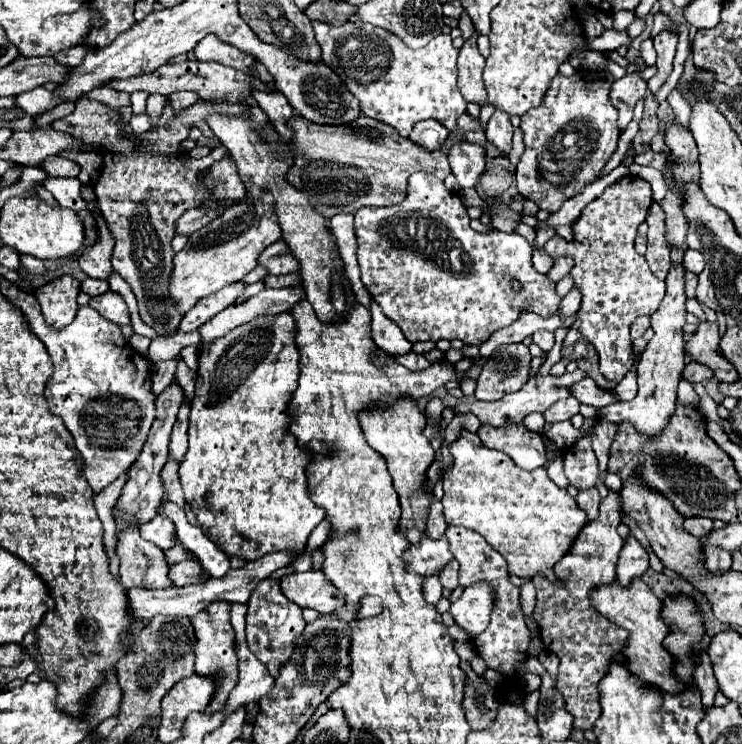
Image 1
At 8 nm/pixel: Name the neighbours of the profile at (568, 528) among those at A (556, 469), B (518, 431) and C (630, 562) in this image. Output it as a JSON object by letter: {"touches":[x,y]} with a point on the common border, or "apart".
{"A":{"touches":[553,481]},"B":{"touches":[506,455]},"C":"apart"}

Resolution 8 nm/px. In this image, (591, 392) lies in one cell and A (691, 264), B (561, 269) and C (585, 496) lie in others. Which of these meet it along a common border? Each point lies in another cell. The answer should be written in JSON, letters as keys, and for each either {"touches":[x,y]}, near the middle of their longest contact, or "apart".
{"A":"apart","B":"apart","C":"apart"}

